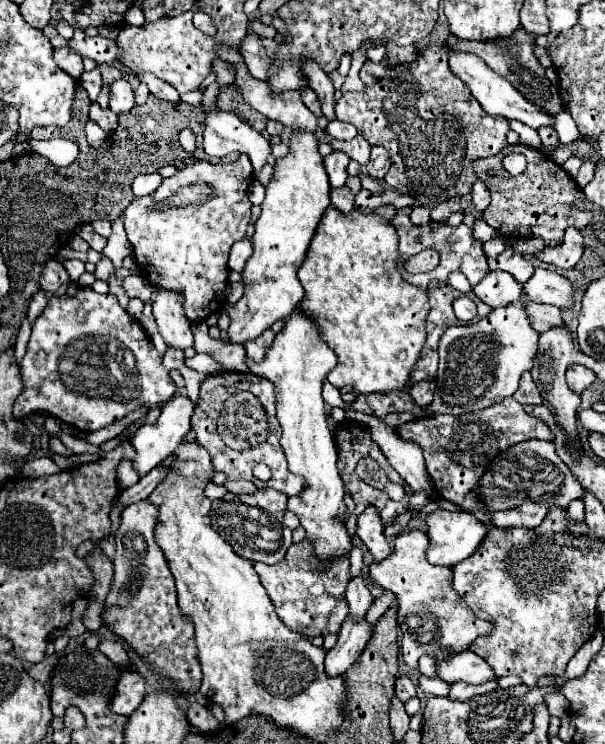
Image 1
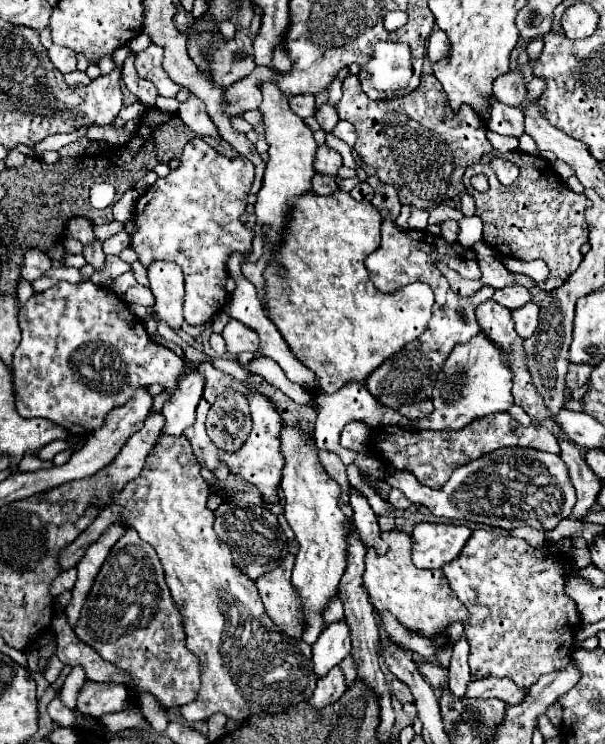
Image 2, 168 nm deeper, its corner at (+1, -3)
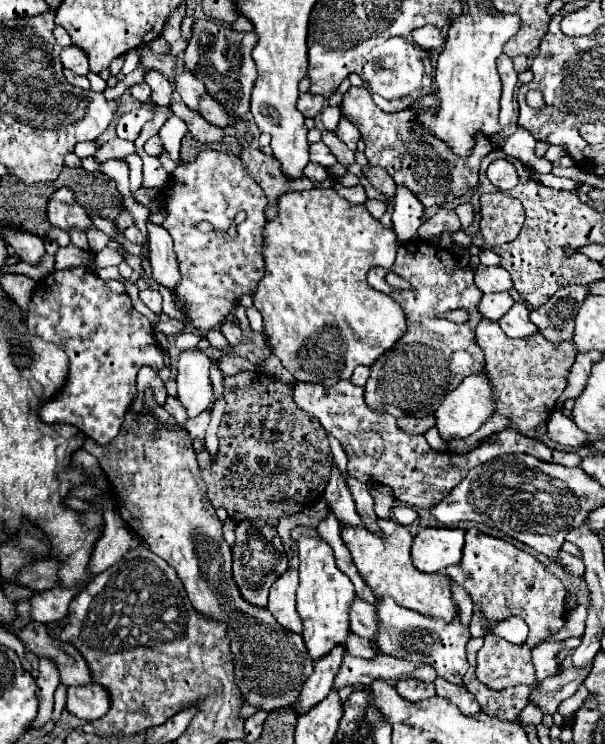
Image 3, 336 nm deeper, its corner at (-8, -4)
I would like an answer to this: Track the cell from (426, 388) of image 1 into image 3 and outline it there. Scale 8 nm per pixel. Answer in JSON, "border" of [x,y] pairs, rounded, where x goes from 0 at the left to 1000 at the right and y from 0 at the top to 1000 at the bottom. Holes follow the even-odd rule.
{"border":[[[664,559],[658,562],[658,573],[674,581],[674,583],[701,583],[707,575],[717,573],[717,559],[701,559],[701,562],[681,562],[681,559]]]}

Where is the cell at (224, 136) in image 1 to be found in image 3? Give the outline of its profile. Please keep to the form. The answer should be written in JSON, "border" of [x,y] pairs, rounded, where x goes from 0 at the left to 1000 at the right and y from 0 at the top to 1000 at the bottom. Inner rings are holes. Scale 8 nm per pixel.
{"border":[[[304,94],[301,99],[294,99],[291,105],[288,105],[288,118],[291,118],[291,124],[298,126],[298,132],[301,132],[301,137],[317,148],[317,151],[324,151],[327,153],[327,134],[340,126],[340,116],[324,105],[324,102],[317,102],[317,97],[311,97],[311,94]]]}

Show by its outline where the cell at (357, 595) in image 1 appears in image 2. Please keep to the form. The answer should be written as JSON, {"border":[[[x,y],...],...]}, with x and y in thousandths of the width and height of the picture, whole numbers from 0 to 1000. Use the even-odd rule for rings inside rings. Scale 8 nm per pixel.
{"border":[[[570,835],[547,837],[517,867],[517,902],[524,910],[540,907],[577,880],[577,843]]]}

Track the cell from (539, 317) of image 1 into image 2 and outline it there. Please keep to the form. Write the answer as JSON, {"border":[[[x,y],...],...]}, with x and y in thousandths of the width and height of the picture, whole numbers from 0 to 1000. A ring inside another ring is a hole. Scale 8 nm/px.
{"border":[[[868,407],[864,413],[848,415],[845,429],[851,434],[851,445],[855,445],[858,453],[864,453],[864,456],[878,453],[884,448],[884,442],[888,442],[888,431],[891,431],[888,410],[884,407]]]}

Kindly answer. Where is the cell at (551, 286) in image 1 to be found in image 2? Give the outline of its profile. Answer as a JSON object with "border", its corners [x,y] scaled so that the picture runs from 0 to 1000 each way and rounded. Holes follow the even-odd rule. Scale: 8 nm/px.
{"border":[[[845,383],[845,386],[821,388],[812,402],[815,402],[818,407],[831,410],[831,413],[855,415],[855,413],[868,410],[868,405],[874,407],[874,405],[878,405],[878,397],[874,397],[874,391],[871,391],[864,383]]]}

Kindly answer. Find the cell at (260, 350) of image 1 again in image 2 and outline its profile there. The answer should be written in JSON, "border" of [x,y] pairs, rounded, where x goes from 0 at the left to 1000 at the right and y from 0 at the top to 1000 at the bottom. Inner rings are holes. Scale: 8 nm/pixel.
{"border":[[[382,429],[375,434],[375,440],[369,442],[365,450],[369,450],[375,472],[382,477],[395,477],[402,472],[425,472],[425,450],[418,450],[418,445],[412,445],[412,440],[405,440],[402,434],[392,434],[388,429]]]}

